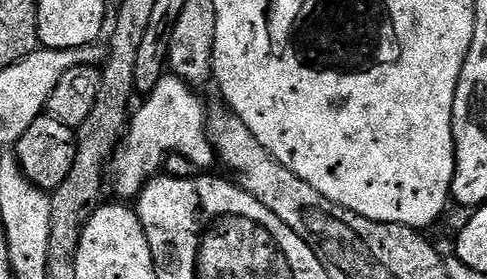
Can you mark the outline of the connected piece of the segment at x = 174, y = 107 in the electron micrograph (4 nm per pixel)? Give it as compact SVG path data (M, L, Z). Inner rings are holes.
M167 73L162 75L152 93L133 112L128 132L110 166L112 183L114 179L119 198L137 198L150 180L161 172L170 154L187 156L200 169L208 169L215 164L214 147L206 132L208 111L197 95L190 84L183 82L178 75Z

